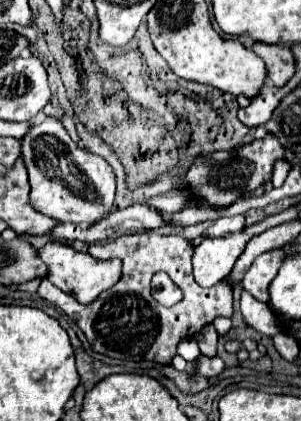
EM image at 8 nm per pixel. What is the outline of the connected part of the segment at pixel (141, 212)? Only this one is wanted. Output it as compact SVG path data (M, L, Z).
M130 205L126 209L116 209L112 211L106 219L98 221L94 227L80 227L74 223L58 223L52 229L52 237L60 239L80 239L88 245L104 241L116 233L124 233L124 231L154 231L154 229L162 229L166 227L166 223L162 221L162 213L150 209L148 205Z

